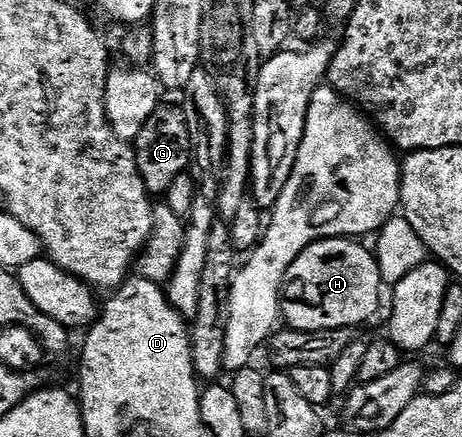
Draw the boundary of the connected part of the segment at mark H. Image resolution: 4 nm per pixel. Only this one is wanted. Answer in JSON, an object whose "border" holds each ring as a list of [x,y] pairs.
{"border":[[[352,238],[320,239],[311,244],[306,251],[299,253],[287,269],[285,281],[281,284],[281,315],[290,328],[295,331],[338,331],[340,327],[357,329],[381,307],[381,287],[383,280],[377,264],[377,256],[364,247],[364,242]]]}

